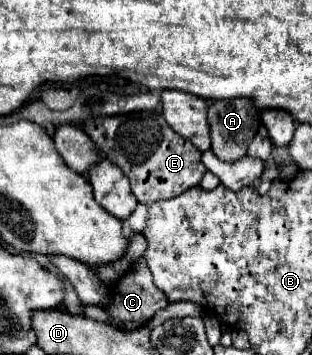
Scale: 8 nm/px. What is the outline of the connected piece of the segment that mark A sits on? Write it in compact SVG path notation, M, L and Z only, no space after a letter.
M231 98L231 100L209 100L207 106L207 122L211 128L211 150L227 160L235 162L247 154L251 140L257 136L261 126L261 112L253 106L249 98Z

